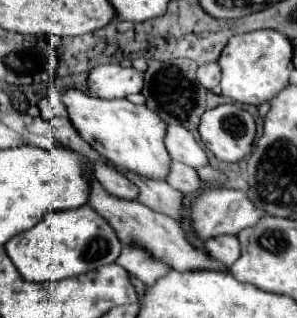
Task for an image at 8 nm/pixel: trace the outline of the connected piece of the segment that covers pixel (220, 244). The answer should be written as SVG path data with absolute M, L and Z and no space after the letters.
M218 236L206 240L202 248L212 260L218 260L224 268L230 268L240 256L240 244L236 236Z

